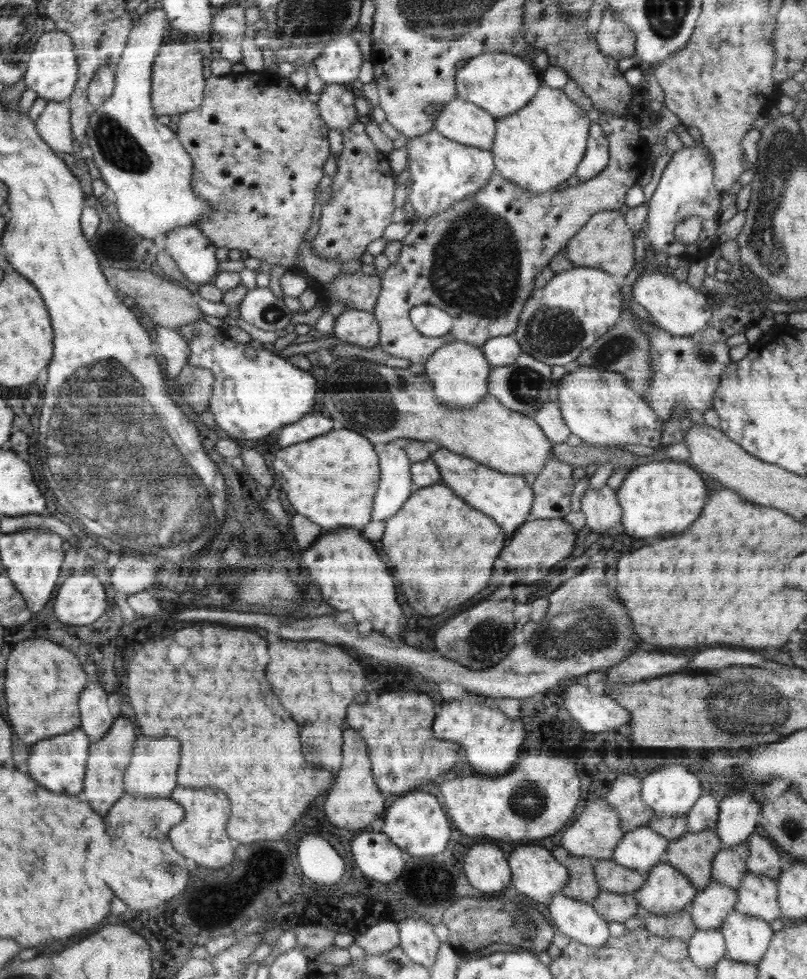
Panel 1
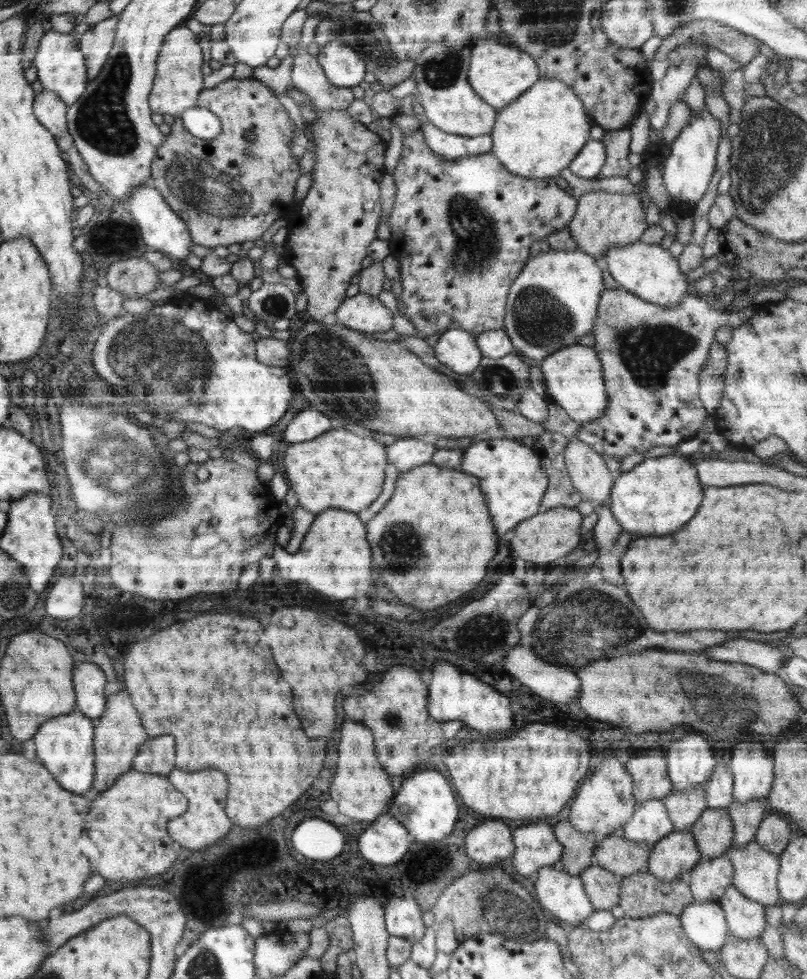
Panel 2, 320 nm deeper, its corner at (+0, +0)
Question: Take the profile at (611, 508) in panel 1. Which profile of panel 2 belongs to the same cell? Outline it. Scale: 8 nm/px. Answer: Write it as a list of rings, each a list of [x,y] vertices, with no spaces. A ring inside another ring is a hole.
[[[578,437],[567,439],[563,453],[569,477],[581,499],[591,500],[594,508],[607,504],[617,475],[606,467],[604,457]]]

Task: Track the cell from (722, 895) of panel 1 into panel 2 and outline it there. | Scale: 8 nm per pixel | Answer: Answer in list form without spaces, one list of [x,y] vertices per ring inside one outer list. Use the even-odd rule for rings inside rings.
[[[724,855],[712,860],[702,859],[690,871],[690,891],[696,902],[718,902],[726,888],[733,885],[734,868]]]

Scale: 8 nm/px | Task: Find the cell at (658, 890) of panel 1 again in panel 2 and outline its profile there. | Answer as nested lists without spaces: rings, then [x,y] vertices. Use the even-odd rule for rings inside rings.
[[[674,830],[654,844],[645,869],[656,880],[672,882],[681,879],[683,873],[694,870],[700,860],[700,852],[690,830]]]

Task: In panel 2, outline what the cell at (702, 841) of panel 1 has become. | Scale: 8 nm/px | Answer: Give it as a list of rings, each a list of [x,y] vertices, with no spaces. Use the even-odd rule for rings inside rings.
[[[725,808],[706,809],[690,828],[702,859],[712,860],[728,851],[734,837],[733,822]]]

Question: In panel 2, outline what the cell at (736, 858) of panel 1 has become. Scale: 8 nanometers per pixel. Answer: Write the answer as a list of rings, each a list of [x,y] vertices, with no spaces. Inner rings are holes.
[[[749,800],[747,803],[732,801],[727,806],[731,821],[733,822],[734,837],[732,848],[742,848],[748,842],[755,841],[759,824],[769,812],[764,800]]]

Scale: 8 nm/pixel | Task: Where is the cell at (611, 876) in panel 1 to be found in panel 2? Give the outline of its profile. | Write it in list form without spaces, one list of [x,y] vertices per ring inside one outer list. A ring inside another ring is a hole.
[[[620,832],[599,839],[594,850],[597,865],[616,876],[626,878],[646,868],[652,848],[628,842]]]

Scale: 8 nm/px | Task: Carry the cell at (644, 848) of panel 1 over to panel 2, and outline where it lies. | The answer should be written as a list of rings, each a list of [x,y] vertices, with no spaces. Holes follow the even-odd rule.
[[[650,799],[635,807],[630,821],[624,823],[620,833],[628,842],[647,844],[652,848],[674,830],[663,799]]]

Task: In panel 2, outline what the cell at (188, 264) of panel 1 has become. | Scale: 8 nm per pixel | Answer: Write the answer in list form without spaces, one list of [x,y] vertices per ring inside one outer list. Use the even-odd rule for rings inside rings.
[[[151,183],[134,189],[136,191],[131,192],[130,199],[126,199],[125,203],[131,217],[138,222],[138,226],[142,230],[142,238],[148,246],[148,251],[160,251],[168,256],[186,260],[189,254],[192,253],[191,246],[194,244],[186,221],[171,208],[171,205],[167,203],[167,199]]]

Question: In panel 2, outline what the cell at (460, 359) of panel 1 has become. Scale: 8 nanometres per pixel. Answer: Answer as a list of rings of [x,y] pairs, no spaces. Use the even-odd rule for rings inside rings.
[[[448,329],[440,334],[436,345],[435,358],[452,372],[452,375],[471,376],[480,366],[481,350],[475,336],[462,329]]]

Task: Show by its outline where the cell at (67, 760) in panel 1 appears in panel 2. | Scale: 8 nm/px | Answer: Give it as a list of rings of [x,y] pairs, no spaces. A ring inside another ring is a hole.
[[[74,710],[68,715],[48,719],[34,736],[38,758],[52,772],[52,776],[56,776],[56,780],[60,780],[60,784],[64,784],[64,788],[68,788],[70,792],[84,794],[92,788],[95,773],[93,749],[95,721]]]

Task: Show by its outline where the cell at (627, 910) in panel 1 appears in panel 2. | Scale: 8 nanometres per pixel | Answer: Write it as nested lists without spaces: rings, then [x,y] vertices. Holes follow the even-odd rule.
[[[591,865],[580,874],[579,878],[594,909],[611,911],[619,906],[622,877],[612,874],[600,865]]]

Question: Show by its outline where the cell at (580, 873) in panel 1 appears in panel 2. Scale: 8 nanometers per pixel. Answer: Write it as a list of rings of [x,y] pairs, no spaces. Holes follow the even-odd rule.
[[[568,819],[557,822],[553,827],[554,836],[563,847],[559,861],[562,872],[570,876],[580,876],[592,865],[592,856],[599,838],[593,832],[580,832]]]

